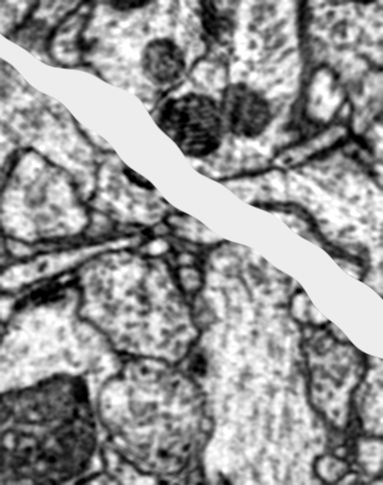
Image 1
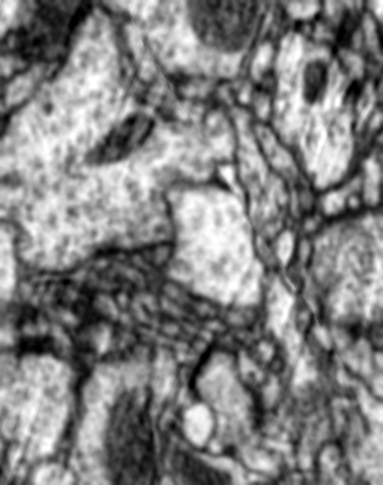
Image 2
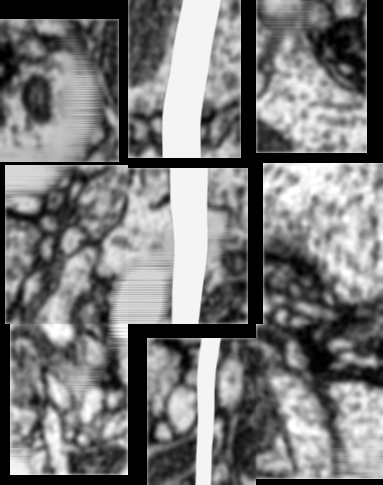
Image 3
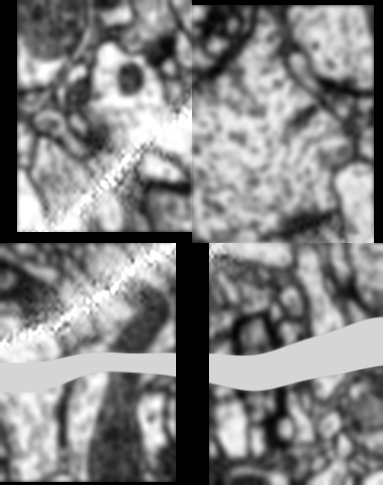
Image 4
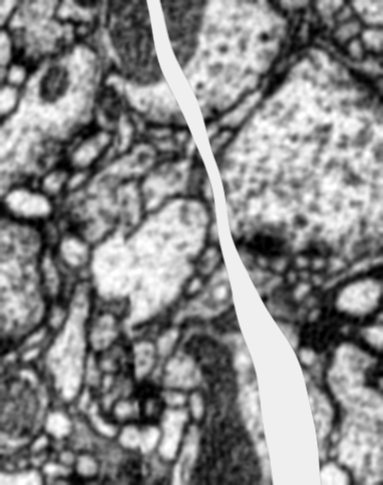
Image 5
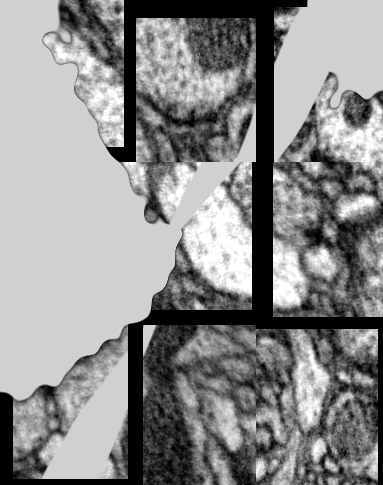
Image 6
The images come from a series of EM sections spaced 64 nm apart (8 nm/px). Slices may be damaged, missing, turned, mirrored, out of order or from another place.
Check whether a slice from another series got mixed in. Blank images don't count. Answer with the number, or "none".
1

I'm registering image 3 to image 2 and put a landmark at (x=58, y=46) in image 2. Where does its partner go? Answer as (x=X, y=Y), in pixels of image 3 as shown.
(x=338, y=63)

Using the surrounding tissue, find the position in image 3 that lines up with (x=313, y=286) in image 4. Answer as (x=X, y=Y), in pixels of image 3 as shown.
(x=68, y=296)

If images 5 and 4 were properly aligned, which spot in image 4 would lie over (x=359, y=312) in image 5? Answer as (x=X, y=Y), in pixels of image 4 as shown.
(x=1, y=297)

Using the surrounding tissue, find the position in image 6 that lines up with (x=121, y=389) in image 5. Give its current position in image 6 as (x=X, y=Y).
(x=263, y=416)

